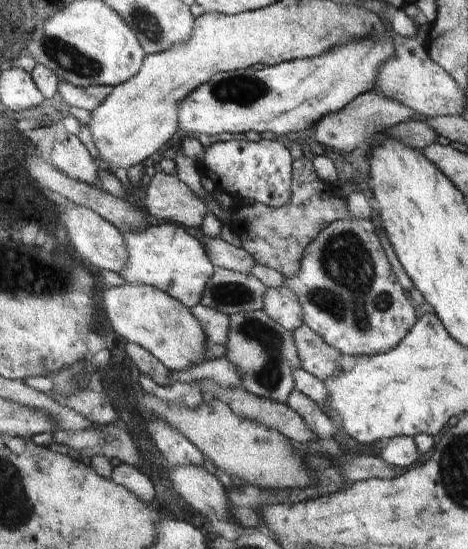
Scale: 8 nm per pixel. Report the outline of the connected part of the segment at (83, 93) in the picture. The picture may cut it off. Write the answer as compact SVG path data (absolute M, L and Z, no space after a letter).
M59 81L57 91L61 98L69 105L89 112L97 109L105 97L114 91L107 85L89 85L89 87L75 87L71 83Z

